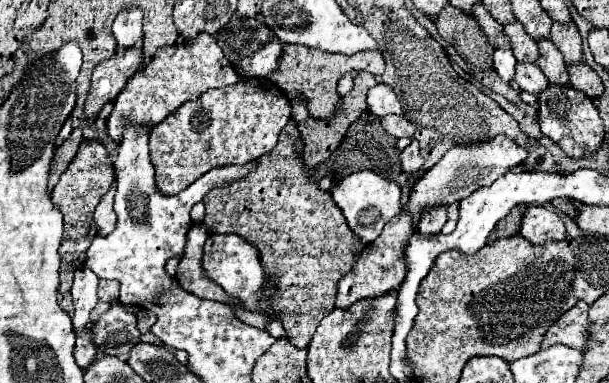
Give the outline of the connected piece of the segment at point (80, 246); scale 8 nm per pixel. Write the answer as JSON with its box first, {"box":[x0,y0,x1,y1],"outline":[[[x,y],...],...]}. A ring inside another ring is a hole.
{"box":[52,140,114,294],"outline":[[[82,140],[74,160],[70,162],[68,170],[60,176],[58,184],[52,190],[52,202],[64,214],[64,236],[62,236],[62,244],[60,244],[62,264],[60,264],[60,288],[58,288],[62,294],[70,292],[72,276],[78,268],[82,268],[90,240],[98,234],[92,214],[94,214],[98,202],[102,200],[102,196],[110,190],[112,182],[114,182],[114,172],[112,172],[112,164],[110,164],[110,154],[104,148],[104,144],[98,140]]]}

